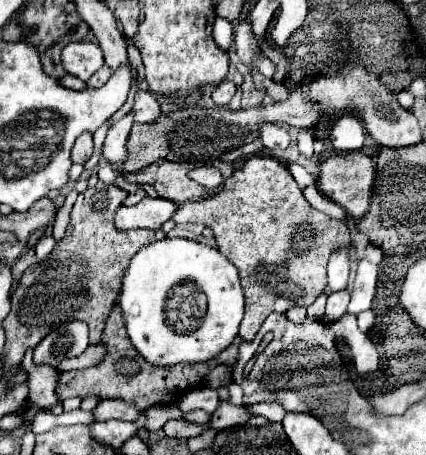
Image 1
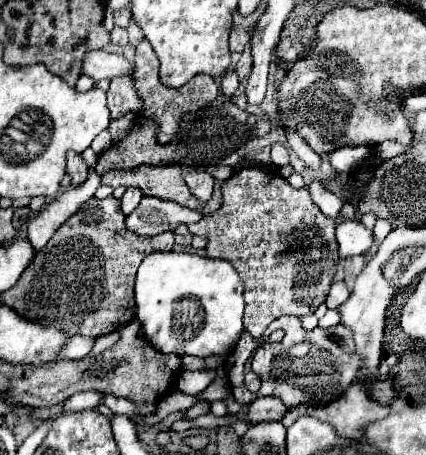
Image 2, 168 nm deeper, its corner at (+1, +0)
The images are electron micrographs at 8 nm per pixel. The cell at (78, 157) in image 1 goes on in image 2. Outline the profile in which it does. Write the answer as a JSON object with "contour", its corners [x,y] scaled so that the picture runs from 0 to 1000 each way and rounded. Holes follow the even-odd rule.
{"contour":[[[164,334],[164,338],[155,343],[155,356],[160,356],[160,382],[169,387],[169,409],[192,404],[192,400],[202,396],[202,387],[207,387],[207,374],[211,374],[211,369],[202,365],[192,338]]]}

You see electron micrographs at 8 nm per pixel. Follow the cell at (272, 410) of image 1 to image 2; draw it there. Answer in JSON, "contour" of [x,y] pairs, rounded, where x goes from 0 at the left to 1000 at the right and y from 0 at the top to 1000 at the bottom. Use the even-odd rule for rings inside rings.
{"contour":[[[826,844],[808,870],[761,897],[737,892],[700,892],[676,901],[662,914],[662,932],[676,941],[704,914],[737,914],[751,927],[775,932],[793,958],[803,963],[845,963],[850,936],[878,923],[897,923],[920,901],[920,888],[892,888],[850,862],[850,848]]]}

